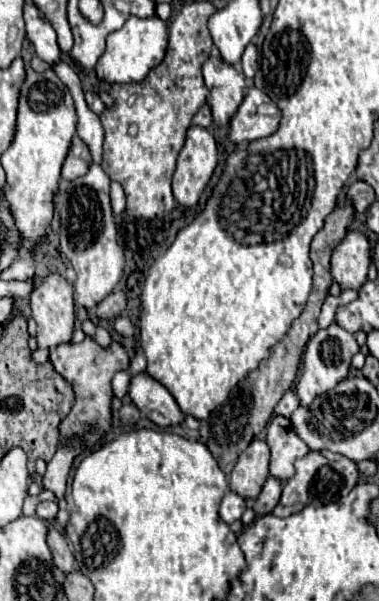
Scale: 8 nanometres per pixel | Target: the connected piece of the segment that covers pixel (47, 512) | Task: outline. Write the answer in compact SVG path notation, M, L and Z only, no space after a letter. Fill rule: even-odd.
M40 501L36 505L36 515L42 517L42 519L56 519L56 511L58 511L58 505L54 501Z

